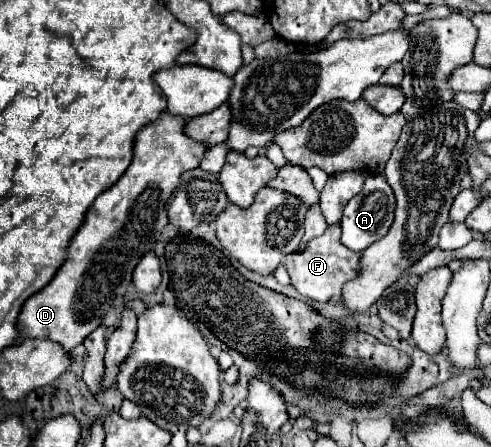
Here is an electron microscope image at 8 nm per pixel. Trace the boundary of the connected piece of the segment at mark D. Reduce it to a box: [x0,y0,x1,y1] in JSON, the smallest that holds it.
[18,112,208,352]

